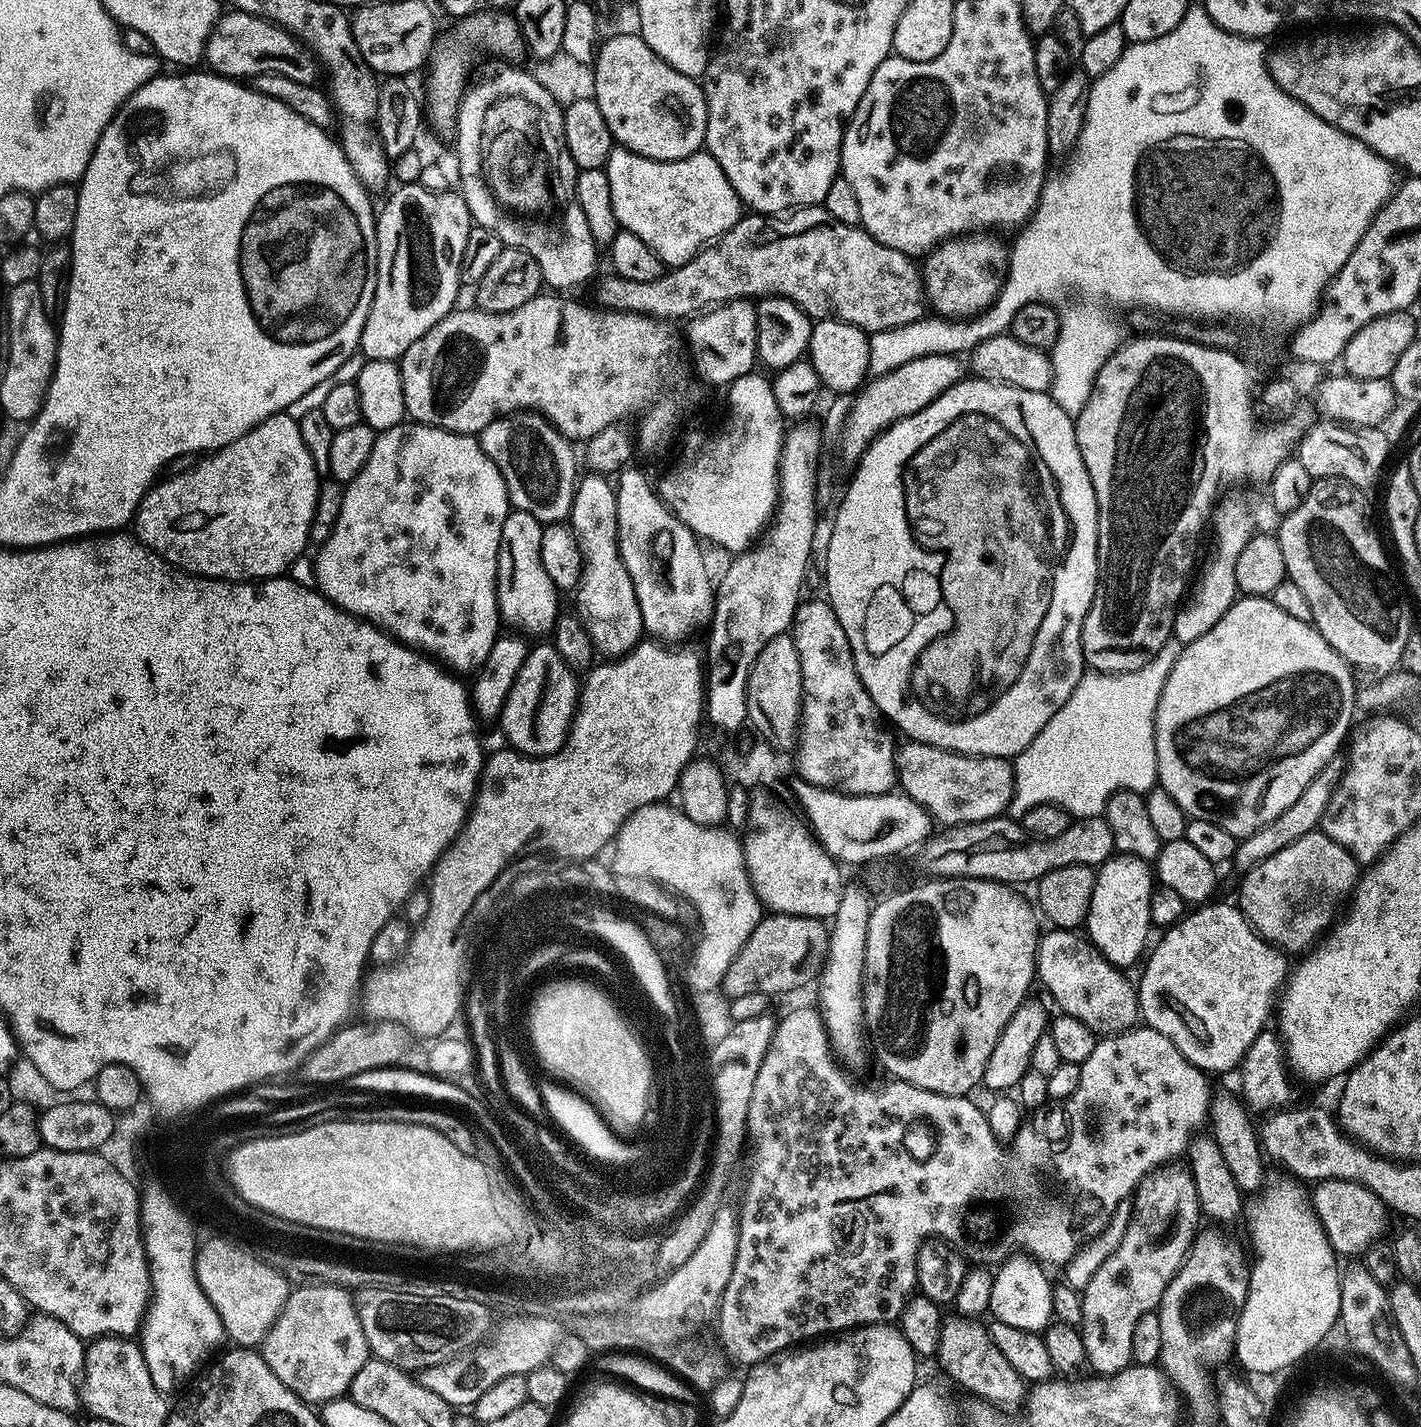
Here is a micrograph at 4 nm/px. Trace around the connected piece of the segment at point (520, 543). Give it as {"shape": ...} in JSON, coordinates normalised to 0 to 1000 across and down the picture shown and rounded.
{"shape":[[[365,357],[358,358],[356,366],[353,366],[353,377],[350,385],[350,399],[349,400],[349,424],[352,425],[352,431],[355,435],[359,434],[362,437],[367,437],[367,439],[374,443],[388,444],[391,439],[393,431],[391,426],[391,417],[393,413],[391,409],[384,402],[381,397],[381,374],[384,368],[381,367],[376,360]]]}

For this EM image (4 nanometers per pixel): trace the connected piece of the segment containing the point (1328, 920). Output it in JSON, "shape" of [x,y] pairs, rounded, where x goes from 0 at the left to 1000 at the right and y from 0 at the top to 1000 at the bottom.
{"shape":[[[927,582],[913,587],[913,590],[908,590],[905,596],[899,596],[899,598],[878,609],[875,613],[873,631],[871,630],[873,638],[888,658],[893,662],[897,662],[904,668],[910,669],[909,667],[915,667],[917,664],[922,664],[926,658],[928,659],[938,650],[939,645],[944,641],[943,636],[946,633],[947,636],[955,624],[958,608],[942,590],[932,586],[931,582]]]}

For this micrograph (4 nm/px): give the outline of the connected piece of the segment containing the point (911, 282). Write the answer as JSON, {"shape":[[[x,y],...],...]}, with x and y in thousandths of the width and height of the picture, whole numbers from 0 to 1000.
{"shape":[[[567,144],[554,150],[521,151],[519,156],[506,168],[493,174],[488,182],[476,185],[467,193],[460,195],[460,198],[443,198],[428,192],[422,199],[422,209],[426,217],[446,219],[464,226],[481,225],[515,210],[529,212],[540,207],[550,207],[559,212],[572,225],[594,224],[612,234],[638,228],[652,221],[652,201],[645,183],[637,177],[618,170],[607,159],[590,156],[590,153],[579,144]]]}

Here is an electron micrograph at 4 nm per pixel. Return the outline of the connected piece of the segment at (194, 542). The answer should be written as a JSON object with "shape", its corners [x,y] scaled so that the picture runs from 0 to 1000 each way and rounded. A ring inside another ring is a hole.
{"shape":[[[202,288],[194,289],[192,292],[187,293],[173,304],[170,304],[170,307],[162,310],[158,314],[153,314],[148,318],[139,322],[141,323],[136,328],[132,328],[130,331],[120,334],[119,336],[113,336],[105,342],[103,346],[100,349],[100,352],[96,356],[94,362],[96,378],[99,378],[108,388],[113,390],[118,395],[122,395],[127,401],[134,401],[136,404],[146,404],[153,406],[165,406],[167,408],[179,408],[199,404],[202,402],[200,400],[213,388],[214,383],[217,383],[217,375],[221,363],[224,343],[227,338],[221,327],[221,321],[218,321],[218,315],[215,315],[215,310],[213,310],[210,294],[203,292]]]}

